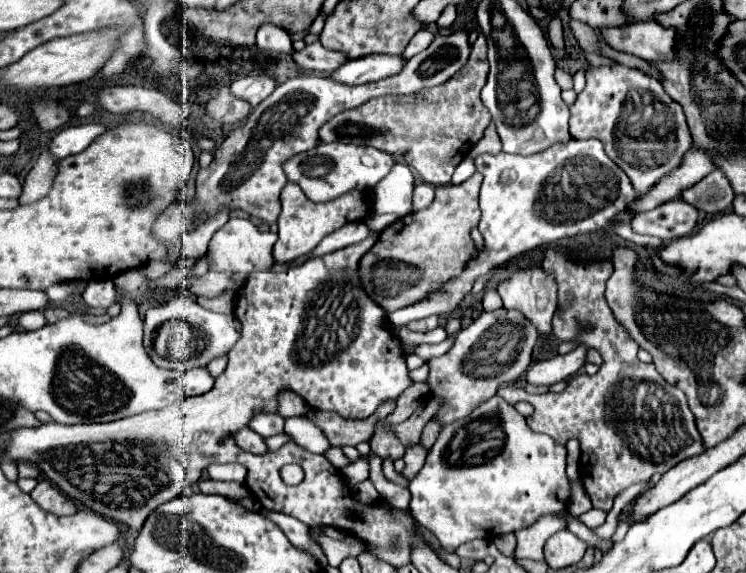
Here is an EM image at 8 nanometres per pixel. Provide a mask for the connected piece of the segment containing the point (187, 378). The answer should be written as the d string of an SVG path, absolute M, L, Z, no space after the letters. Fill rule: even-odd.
M193 368L181 376L181 396L197 396L205 394L213 388L215 378L207 368Z

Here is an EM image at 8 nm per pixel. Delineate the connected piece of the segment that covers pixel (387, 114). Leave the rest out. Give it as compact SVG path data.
M479 34L471 48L469 62L449 82L411 96L373 98L359 108L339 112L321 126L319 138L321 142L365 144L403 156L405 164L413 166L427 184L445 186L449 184L455 166L479 142L483 130L491 122L491 116L479 98L487 74L487 42L485 36Z

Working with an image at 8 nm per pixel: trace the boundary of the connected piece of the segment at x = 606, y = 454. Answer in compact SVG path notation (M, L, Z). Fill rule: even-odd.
M555 248L547 250L543 264L545 272L549 272L549 276L553 276L559 284L557 312L553 316L555 336L559 340L581 340L581 344L599 350L603 356L603 366L593 376L571 376L569 386L561 394L547 392L535 396L512 385L500 387L497 395L513 406L520 401L533 404L535 410L531 416L527 416L527 424L531 430L551 436L557 444L567 444L567 440L571 438L579 440L583 468L581 482L585 486L585 492L589 494L593 508L609 512L619 492L623 492L631 484L649 482L653 474L663 472L661 464L669 462L669 468L677 466L681 460L699 456L707 448L701 440L701 434L697 432L695 416L689 410L683 392L679 388L673 388L657 372L653 362L643 364L637 358L637 342L629 336L629 332L625 332L625 328L621 328L621 324L617 324L605 300L605 282L613 274L613 264L575 264ZM583 322L593 322L595 330L579 332L577 324ZM625 380L645 384L643 390L647 394L643 392L643 396L639 396L635 392L635 384L627 384Z

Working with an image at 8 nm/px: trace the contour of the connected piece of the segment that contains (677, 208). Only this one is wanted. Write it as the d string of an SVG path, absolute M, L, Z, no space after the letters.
M671 200L653 210L641 212L633 218L631 226L639 234L651 234L663 242L693 232L699 220L699 210L685 200Z

